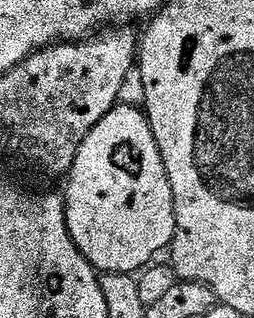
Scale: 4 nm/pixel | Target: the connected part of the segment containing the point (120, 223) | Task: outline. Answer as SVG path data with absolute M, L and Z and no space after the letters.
M116 105L83 140L68 172L69 187L63 190L65 219L71 240L79 252L101 274L131 274L145 270L156 259L161 249L173 241L177 230L175 204L167 168L159 152L159 144L145 117L144 109L136 106Z

